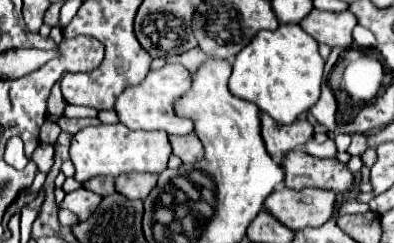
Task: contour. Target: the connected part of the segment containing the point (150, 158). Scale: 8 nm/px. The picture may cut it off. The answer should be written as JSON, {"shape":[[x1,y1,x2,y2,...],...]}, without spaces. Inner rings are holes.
{"shape":[[121,123,97,127,85,127,71,137,69,159,75,165,74,178,77,181,95,177,95,175,121,175,131,171,141,173,161,173,167,169,167,159,171,155,171,145,165,131,129,131]]}

